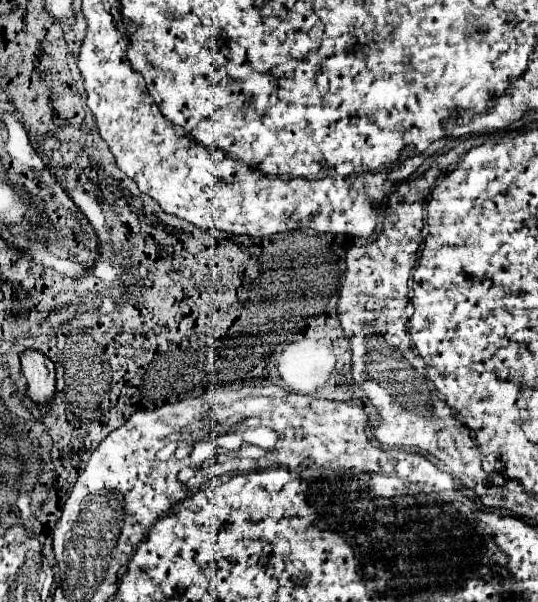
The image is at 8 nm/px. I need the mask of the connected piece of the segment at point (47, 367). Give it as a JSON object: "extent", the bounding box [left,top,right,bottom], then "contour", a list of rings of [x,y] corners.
{"extent":[20,351,56,407],"contour":[[[26,351],[20,361],[22,375],[26,377],[28,399],[32,399],[38,407],[48,407],[56,395],[54,363],[38,351]]]}

